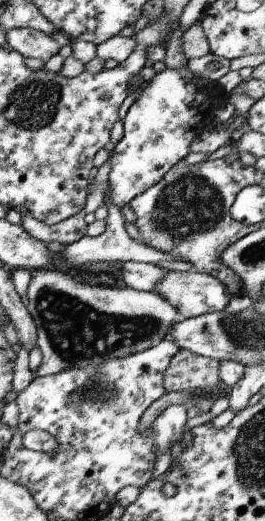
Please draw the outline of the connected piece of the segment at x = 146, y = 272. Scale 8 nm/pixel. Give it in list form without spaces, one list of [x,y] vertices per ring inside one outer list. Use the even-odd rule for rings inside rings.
[[[126,261],[117,271],[126,287],[137,291],[152,291],[167,270],[160,269],[152,263]]]

